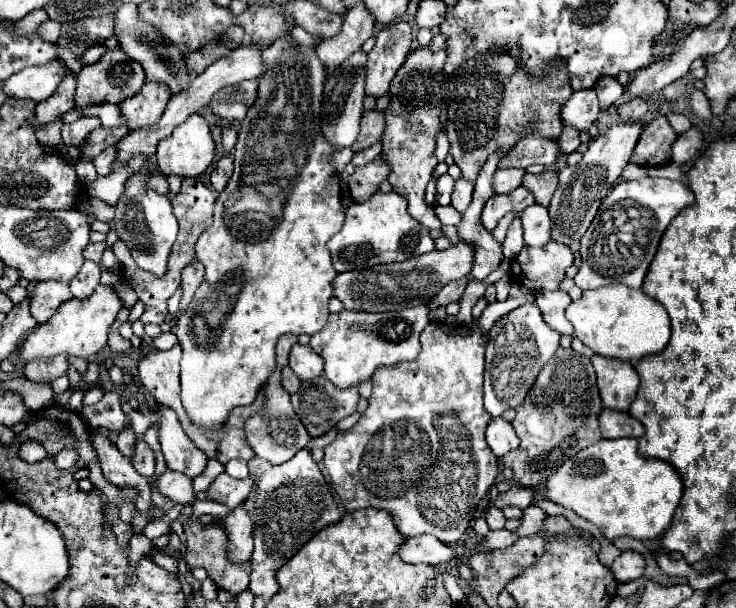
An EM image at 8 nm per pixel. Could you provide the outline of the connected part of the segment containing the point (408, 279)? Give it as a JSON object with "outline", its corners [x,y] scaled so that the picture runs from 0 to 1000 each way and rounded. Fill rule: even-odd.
{"outline":[[[622,396],[603,413],[584,413],[579,419],[552,426],[546,433],[524,433],[511,436],[508,442],[495,446],[473,446],[462,449],[454,459],[454,485],[467,498],[467,508],[478,512],[541,512],[552,505],[563,505],[571,498],[582,498],[609,462],[620,462],[639,452],[644,433],[644,403],[633,396]]]}

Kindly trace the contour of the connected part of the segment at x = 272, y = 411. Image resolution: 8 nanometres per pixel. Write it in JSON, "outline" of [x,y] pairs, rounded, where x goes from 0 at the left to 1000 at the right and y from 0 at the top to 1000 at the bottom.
{"outline":[[[378,604],[372,607],[372,613],[367,617],[367,623],[361,630],[361,669],[351,683],[345,683],[334,692],[334,719],[351,752],[356,752],[367,762],[375,762],[375,765],[397,755],[399,745],[413,738],[416,729],[421,725],[421,715],[416,712],[413,699],[408,696],[408,689],[402,686],[402,679],[394,666],[394,650],[383,640],[382,607]]]}

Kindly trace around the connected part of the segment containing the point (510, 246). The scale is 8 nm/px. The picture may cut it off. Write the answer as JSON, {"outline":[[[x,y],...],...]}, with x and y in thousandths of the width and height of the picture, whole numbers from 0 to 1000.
{"outline":[[[698,360],[696,363],[696,370],[690,377],[690,387],[688,387],[688,393],[685,393],[682,403],[685,403],[685,423],[690,423],[690,426],[698,426],[707,416],[707,410],[712,406],[707,360]]]}

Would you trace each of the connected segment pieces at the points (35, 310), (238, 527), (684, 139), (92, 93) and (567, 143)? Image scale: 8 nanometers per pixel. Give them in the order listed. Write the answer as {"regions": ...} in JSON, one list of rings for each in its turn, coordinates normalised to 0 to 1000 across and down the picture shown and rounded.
{"regions":[[[[57,462],[41,495],[41,515],[46,518],[46,525],[57,535],[63,531],[73,512],[87,498],[98,492],[95,472],[87,462]]],[[[323,831],[310,844],[304,854],[307,877],[313,883],[313,919],[321,926],[332,926],[342,916],[342,857],[332,837],[332,831]]],[[[940,209],[932,219],[927,219],[913,242],[913,265],[921,271],[929,271],[935,265],[940,265],[954,245],[954,219]]],[[[147,81],[136,100],[125,107],[114,107],[111,117],[103,123],[106,143],[103,143],[103,173],[106,176],[122,176],[122,173],[139,173],[139,169],[166,169],[168,163],[188,153],[196,140],[196,113],[190,104],[174,97],[163,81]]],[[[766,202],[764,209],[764,219],[758,225],[758,242],[764,252],[777,252],[783,248],[783,242],[788,238],[788,225],[785,225],[785,215],[783,212],[774,212],[774,206]]]]}

